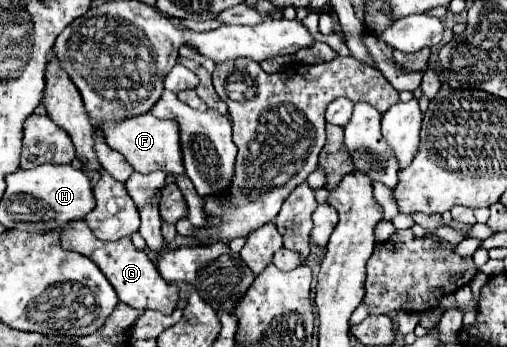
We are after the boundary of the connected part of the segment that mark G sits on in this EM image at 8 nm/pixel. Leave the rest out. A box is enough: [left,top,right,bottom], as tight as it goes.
[61,219,179,315]

